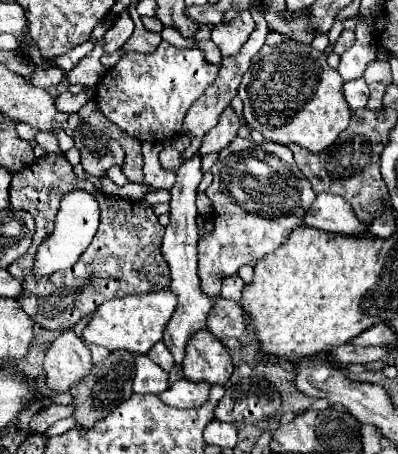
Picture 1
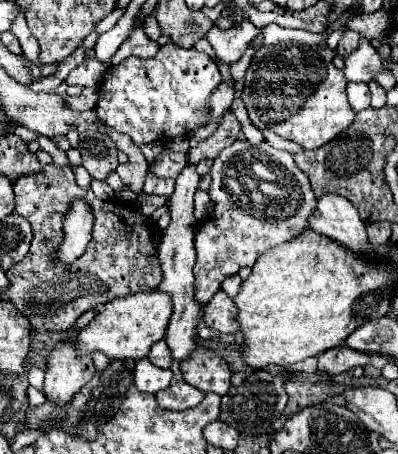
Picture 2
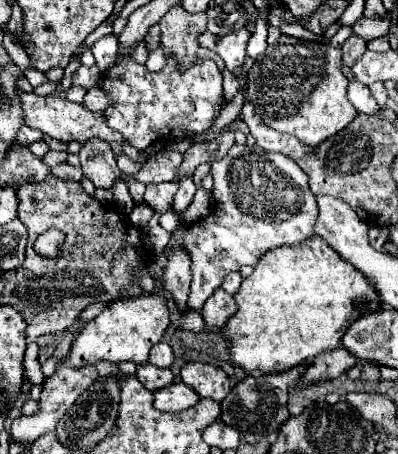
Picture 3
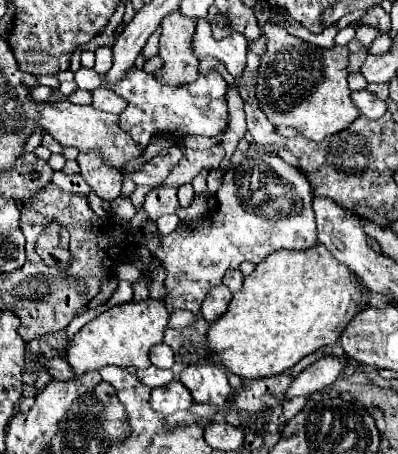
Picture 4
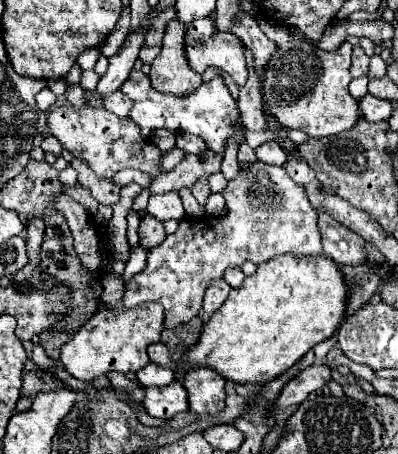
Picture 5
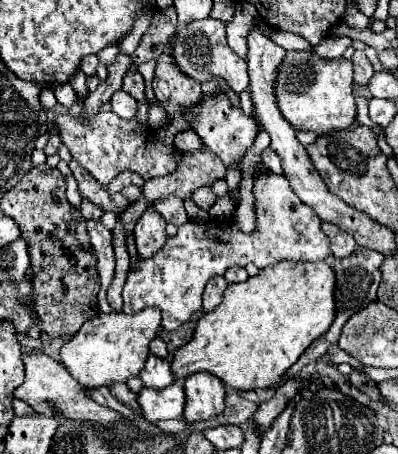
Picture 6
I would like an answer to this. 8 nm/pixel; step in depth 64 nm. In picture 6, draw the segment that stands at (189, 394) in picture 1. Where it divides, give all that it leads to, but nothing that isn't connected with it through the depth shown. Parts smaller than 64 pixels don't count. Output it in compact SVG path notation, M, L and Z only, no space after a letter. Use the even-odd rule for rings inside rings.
M174 382L166 388L160 388L160 390L144 388L136 400L142 410L142 416L154 424L158 420L180 418L180 414L184 410L186 394L184 394L184 388Z

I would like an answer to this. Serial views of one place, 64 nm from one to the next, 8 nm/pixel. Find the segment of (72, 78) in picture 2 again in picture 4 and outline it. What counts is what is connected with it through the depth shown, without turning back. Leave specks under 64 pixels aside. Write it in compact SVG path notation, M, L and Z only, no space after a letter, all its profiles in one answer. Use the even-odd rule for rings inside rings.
M80 68L76 72L76 84L82 90L96 90L98 86L102 86L102 76L96 70L88 70L88 68Z

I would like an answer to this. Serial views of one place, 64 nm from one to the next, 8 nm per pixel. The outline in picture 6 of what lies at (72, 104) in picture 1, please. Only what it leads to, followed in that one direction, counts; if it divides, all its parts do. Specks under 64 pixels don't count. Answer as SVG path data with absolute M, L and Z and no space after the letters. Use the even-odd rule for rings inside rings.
M116 90L110 102L112 102L112 110L114 110L120 118L124 118L124 120L132 120L132 118L136 118L138 102L136 102L134 96L130 96L128 92Z

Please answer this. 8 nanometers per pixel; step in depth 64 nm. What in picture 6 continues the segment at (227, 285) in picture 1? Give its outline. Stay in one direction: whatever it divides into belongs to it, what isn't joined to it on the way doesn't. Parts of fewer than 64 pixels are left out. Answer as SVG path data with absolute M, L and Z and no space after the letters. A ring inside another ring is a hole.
M232 266L232 268L228 268L228 272L224 274L224 278L226 278L226 282L230 282L230 284L234 284L234 282L244 282L244 280L248 280L248 272L246 272L242 266Z

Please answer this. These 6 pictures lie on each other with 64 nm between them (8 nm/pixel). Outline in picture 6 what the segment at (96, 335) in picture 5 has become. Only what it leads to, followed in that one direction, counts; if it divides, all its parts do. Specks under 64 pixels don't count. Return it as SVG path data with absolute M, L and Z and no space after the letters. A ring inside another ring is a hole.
M144 308L144 312L138 312L136 316L124 316L122 312L102 312L88 320L80 332L62 346L62 364L68 368L72 378L88 388L126 382L130 376L138 376L144 368L148 358L148 344L156 338L158 328L160 312L156 312L156 308Z

